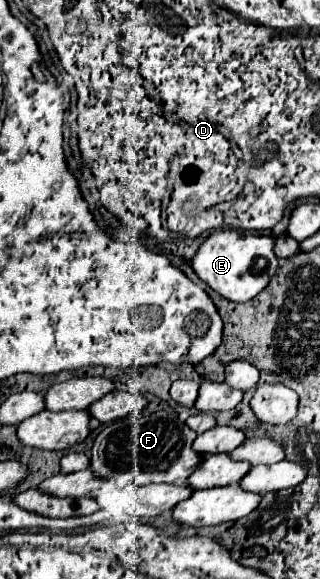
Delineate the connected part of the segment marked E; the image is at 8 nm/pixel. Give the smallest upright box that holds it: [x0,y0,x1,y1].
[191,230,277,302]

